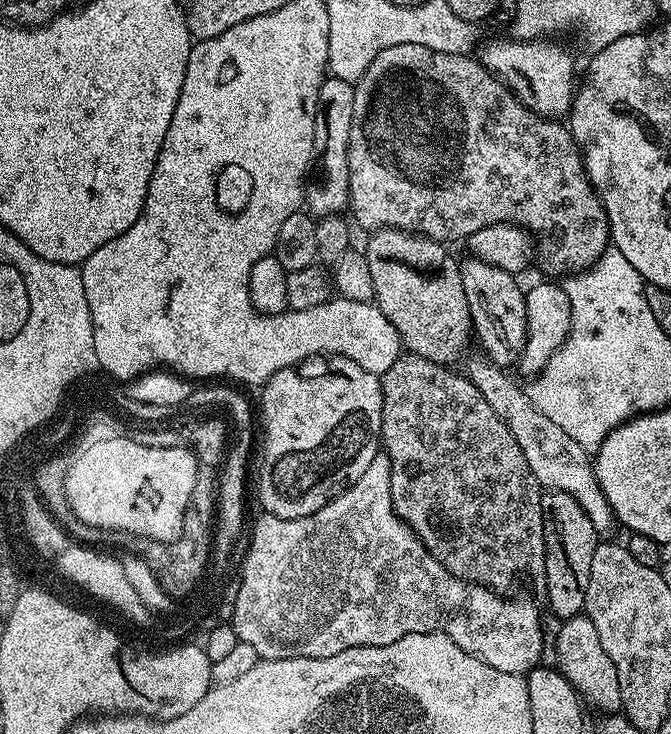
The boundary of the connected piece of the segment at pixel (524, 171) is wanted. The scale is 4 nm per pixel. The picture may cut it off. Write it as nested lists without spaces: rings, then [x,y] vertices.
[[[407,44],[406,46],[390,46],[390,50],[382,50],[382,54],[378,54],[378,58],[374,58],[374,62],[370,62],[370,66],[366,70],[366,74],[362,74],[362,78],[356,81],[354,90],[354,114],[350,122],[350,142],[348,143],[348,202],[350,205],[351,219],[361,224],[365,228],[365,233],[371,234],[379,232],[381,228],[400,228],[404,232],[415,232],[421,236],[429,236],[431,240],[439,240],[441,242],[449,242],[448,240],[463,241],[470,234],[474,234],[474,230],[482,230],[486,226],[494,226],[495,224],[519,224],[521,228],[527,230],[529,233],[537,234],[540,232],[540,240],[538,236],[538,260],[544,263],[544,268],[548,272],[564,272],[563,274],[575,274],[583,269],[591,268],[604,252],[604,249],[609,247],[610,237],[608,235],[608,219],[606,218],[606,210],[604,203],[597,196],[595,188],[592,183],[588,181],[588,176],[584,172],[584,157],[580,148],[576,144],[576,140],[571,134],[571,131],[559,119],[545,118],[537,116],[535,112],[524,107],[519,103],[507,84],[502,80],[496,79],[479,59],[468,56],[459,56],[459,51],[448,50],[430,50],[426,46],[414,46]]]

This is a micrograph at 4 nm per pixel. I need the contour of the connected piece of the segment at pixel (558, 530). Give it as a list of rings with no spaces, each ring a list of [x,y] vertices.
[[[545,491],[541,495],[544,519],[544,588],[548,591],[548,604],[557,621],[569,620],[584,612],[586,586],[590,582],[590,562],[598,543],[594,522],[586,518],[586,510],[565,492]]]

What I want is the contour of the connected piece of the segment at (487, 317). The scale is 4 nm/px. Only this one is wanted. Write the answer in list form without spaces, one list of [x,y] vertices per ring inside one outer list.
[[[475,258],[465,259],[460,264],[462,290],[466,290],[466,302],[470,306],[472,327],[475,339],[480,339],[483,355],[493,360],[505,370],[511,369],[519,361],[528,337],[526,322],[525,289],[515,275],[506,270],[498,270],[498,266],[490,266]]]

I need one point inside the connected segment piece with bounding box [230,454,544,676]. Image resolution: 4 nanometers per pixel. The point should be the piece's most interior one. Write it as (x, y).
(353, 575)

